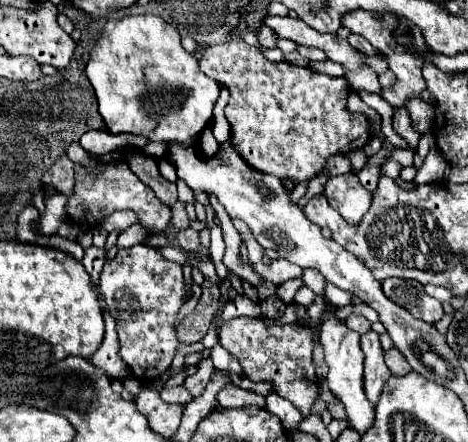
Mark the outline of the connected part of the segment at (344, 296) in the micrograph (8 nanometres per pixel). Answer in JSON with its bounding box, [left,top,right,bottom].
[325,282,353,308]

